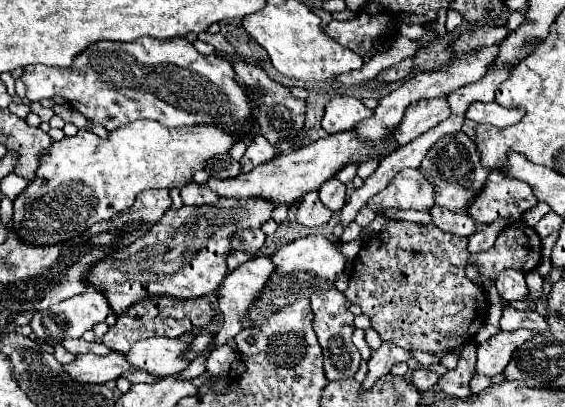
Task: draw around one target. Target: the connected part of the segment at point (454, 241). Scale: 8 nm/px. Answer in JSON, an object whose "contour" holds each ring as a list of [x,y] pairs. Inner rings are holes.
{"contour":[[[391,220],[379,236],[373,236],[361,244],[361,252],[353,260],[349,288],[343,294],[347,296],[349,302],[359,304],[363,314],[371,318],[371,326],[379,332],[381,340],[393,342],[411,352],[425,350],[425,352],[441,354],[457,348],[463,342],[469,342],[485,320],[483,312],[487,310],[489,302],[483,286],[473,284],[465,276],[465,264],[469,262],[469,258],[471,254],[467,252],[465,236],[443,232],[437,226]],[[417,250],[429,252],[429,254],[411,256],[411,252],[417,252]]]}

